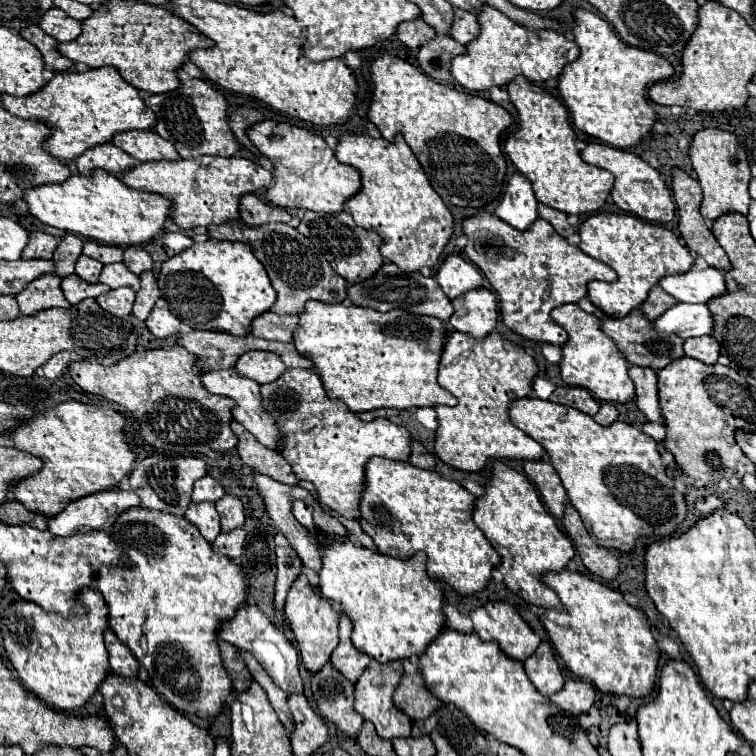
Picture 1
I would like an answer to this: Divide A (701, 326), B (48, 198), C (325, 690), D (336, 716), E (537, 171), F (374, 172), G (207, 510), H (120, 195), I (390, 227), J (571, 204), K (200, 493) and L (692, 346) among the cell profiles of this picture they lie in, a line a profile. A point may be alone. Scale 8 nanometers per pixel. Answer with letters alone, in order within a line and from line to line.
A
B H
C D
E J
F I
G
K
L

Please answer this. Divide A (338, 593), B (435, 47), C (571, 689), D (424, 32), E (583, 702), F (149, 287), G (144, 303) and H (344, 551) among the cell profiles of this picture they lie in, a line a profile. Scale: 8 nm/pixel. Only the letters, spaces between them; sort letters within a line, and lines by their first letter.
A H
B
C E
D
F G

